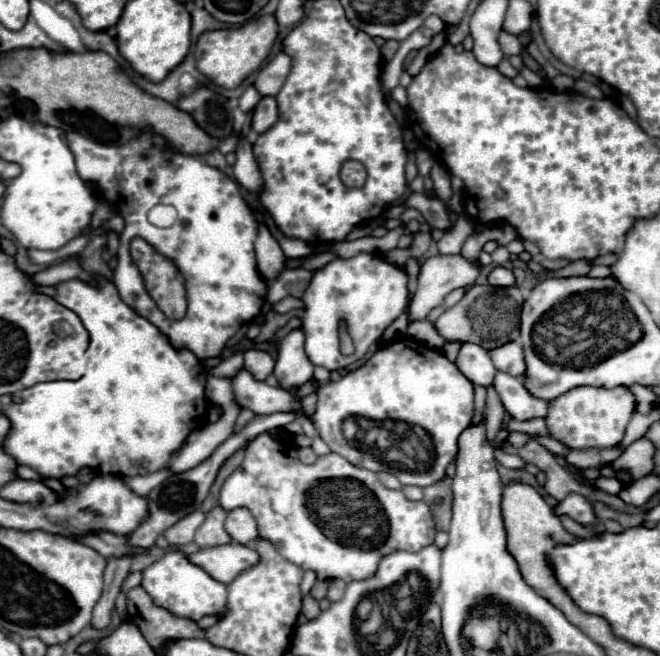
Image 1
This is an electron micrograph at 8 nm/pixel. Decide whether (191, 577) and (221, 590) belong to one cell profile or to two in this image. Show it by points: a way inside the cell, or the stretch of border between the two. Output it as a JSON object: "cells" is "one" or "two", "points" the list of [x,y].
{"cells":"one","points":[[207,583]]}

